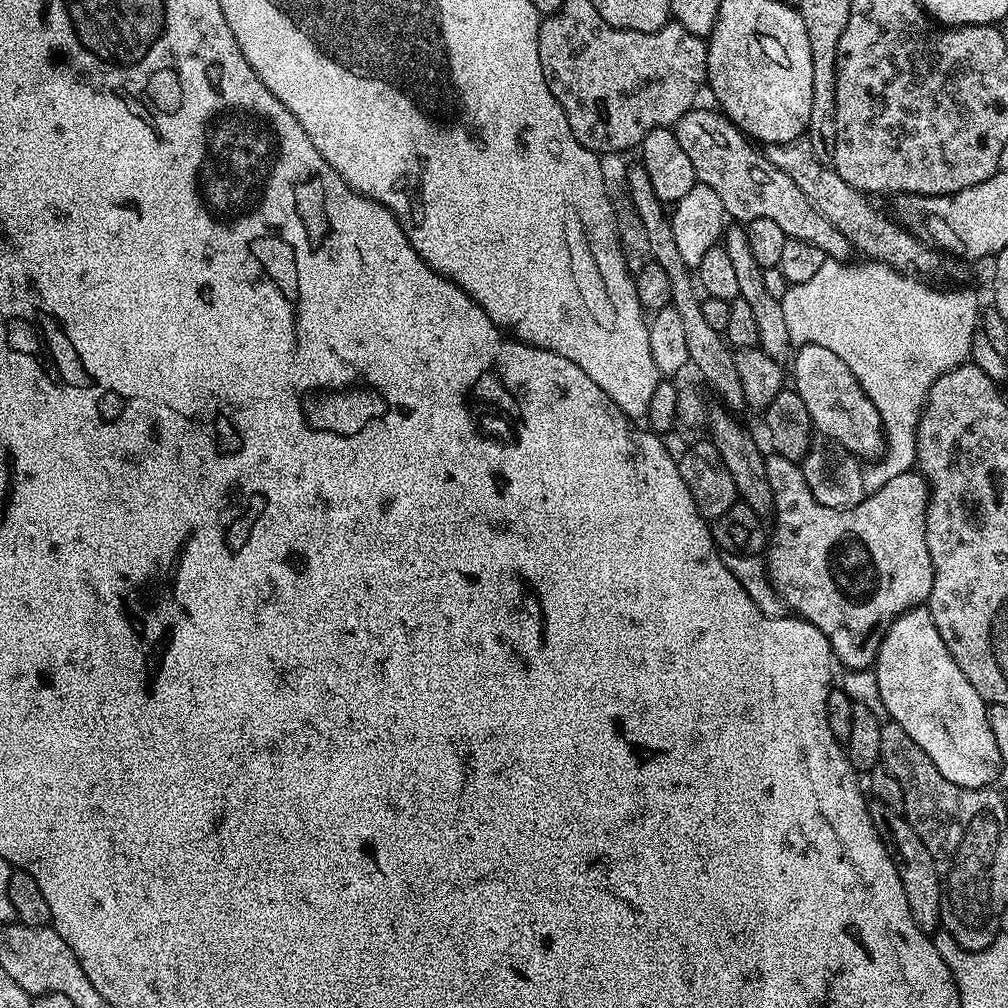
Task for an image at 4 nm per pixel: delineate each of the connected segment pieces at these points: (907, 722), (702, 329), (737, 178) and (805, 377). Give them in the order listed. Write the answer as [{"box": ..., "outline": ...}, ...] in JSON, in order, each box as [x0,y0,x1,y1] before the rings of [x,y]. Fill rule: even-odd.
[{"box":[874,607,1006,788],"outline":[[[928,607],[912,608],[896,617],[882,638],[874,671],[888,720],[902,726],[930,754],[930,762],[938,766],[942,778],[967,788],[995,785],[1006,762],[998,754],[994,730],[990,730],[988,704],[958,670],[958,662],[946,650]]]},{"box":[626,163,745,414],"outline":[[[643,163],[629,168],[626,174],[626,186],[628,196],[633,208],[636,210],[639,222],[642,224],[644,238],[651,254],[649,256],[669,276],[671,307],[681,317],[682,327],[685,333],[686,350],[689,363],[696,368],[705,382],[720,396],[719,403],[733,414],[745,411],[745,392],[741,388],[741,379],[738,378],[738,370],[735,355],[729,348],[723,335],[711,329],[706,318],[703,317],[701,308],[701,297],[692,273],[690,265],[682,259],[678,246],[675,245],[674,232],[671,217],[654,192],[650,176],[646,172]]]},{"box":[674,106,853,260],"outline":[[[694,106],[681,118],[674,131],[682,150],[694,166],[699,183],[710,186],[710,190],[722,198],[722,206],[733,221],[747,222],[754,218],[770,218],[770,222],[782,226],[789,238],[810,242],[818,246],[830,260],[848,260],[853,255],[852,243],[837,230],[819,210],[794,186],[788,175],[782,174],[778,166],[769,162],[767,155],[755,143],[750,142],[727,116],[719,111]]]},{"box":[790,344,886,458],"outline":[[[813,344],[799,345],[790,364],[790,376],[796,379],[794,391],[800,395],[802,402],[806,402],[813,429],[821,437],[838,442],[857,458],[876,458],[883,453],[886,441],[878,410],[874,410],[874,402],[866,398],[858,378],[850,374],[850,366],[846,366],[834,350]]]}]

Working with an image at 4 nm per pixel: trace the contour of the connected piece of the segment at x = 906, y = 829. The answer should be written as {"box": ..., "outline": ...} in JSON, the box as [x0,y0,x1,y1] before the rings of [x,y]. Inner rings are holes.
{"box":[868,798,941,934],"outline":[[[872,798],[868,800],[870,818],[874,822],[874,830],[882,834],[892,832],[890,836],[890,851],[893,860],[896,861],[898,878],[902,878],[902,890],[906,890],[906,902],[910,906],[910,914],[914,922],[922,931],[932,934],[941,927],[940,923],[940,879],[936,873],[934,862],[930,858],[930,850],[918,838],[916,831],[910,826],[910,822],[904,817],[903,811],[886,806],[886,802]]]}

